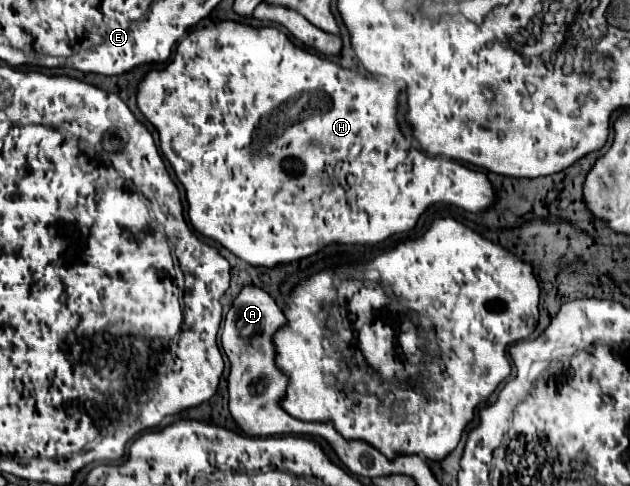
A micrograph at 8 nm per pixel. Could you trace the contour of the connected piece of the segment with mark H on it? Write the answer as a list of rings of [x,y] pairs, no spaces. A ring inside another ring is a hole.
[[[218,22],[214,26],[192,30],[188,38],[178,44],[174,60],[164,70],[152,70],[150,74],[146,74],[146,78],[138,86],[138,108],[142,110],[146,120],[156,126],[160,134],[160,148],[168,158],[168,162],[172,164],[176,178],[186,190],[188,216],[192,226],[206,238],[212,238],[224,244],[232,254],[236,254],[244,262],[252,266],[266,266],[266,268],[306,258],[330,242],[378,244],[392,234],[408,232],[410,228],[414,228],[420,214],[434,202],[454,204],[468,212],[480,212],[486,206],[494,204],[494,198],[496,198],[494,188],[484,174],[474,172],[450,158],[426,154],[414,146],[410,136],[402,134],[396,122],[396,100],[398,100],[398,86],[394,84],[386,84],[380,78],[370,78],[370,76],[366,78],[366,76],[354,74],[350,70],[340,68],[334,62],[328,62],[316,54],[310,54],[304,48],[294,46],[290,38],[278,28],[258,30],[258,28],[250,28],[236,22]],[[332,178],[336,182],[330,186],[328,180]],[[246,180],[248,184],[252,184],[252,194],[248,190],[250,186],[246,184]],[[242,198],[250,198],[250,206],[242,206]],[[262,222],[272,224],[272,230],[258,230]]]

